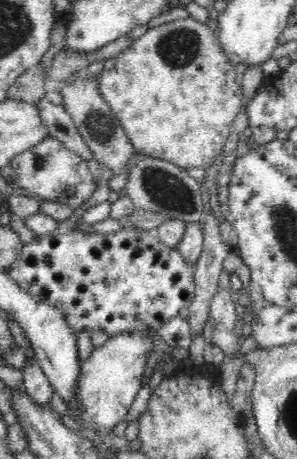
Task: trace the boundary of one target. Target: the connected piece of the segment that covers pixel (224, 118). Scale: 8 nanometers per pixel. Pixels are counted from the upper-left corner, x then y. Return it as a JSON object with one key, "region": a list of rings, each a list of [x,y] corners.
{"region":[[[188,17],[149,28],[131,47],[103,62],[102,71],[95,75],[99,92],[123,126],[137,154],[166,160],[184,169],[202,170],[221,156],[233,122],[243,108],[243,91],[237,84],[235,65],[223,51],[212,25]]]}

